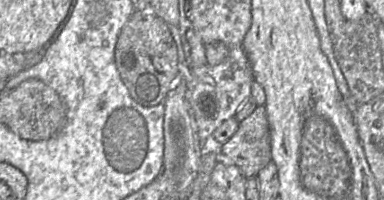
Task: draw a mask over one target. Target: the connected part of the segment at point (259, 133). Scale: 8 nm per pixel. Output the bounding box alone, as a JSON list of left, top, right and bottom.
[219,105,271,178]

